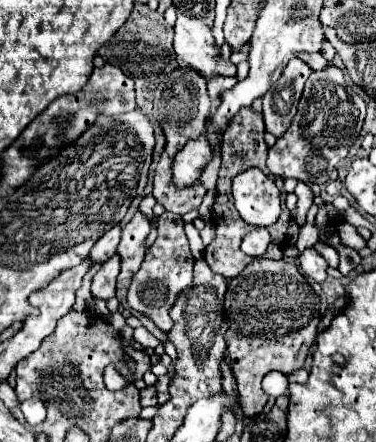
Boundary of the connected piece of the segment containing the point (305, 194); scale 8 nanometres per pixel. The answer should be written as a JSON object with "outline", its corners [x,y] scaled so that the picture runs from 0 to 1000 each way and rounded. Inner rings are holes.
{"outline":[[[795,414],[790,428],[785,428],[785,441],[795,450],[795,468],[790,468],[790,505],[811,505],[811,491],[832,464],[832,432],[822,428],[822,419],[806,419]]]}

